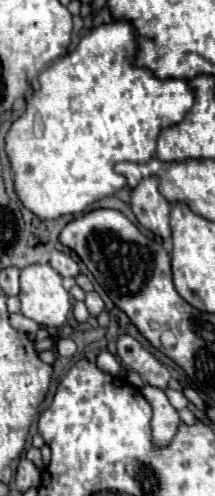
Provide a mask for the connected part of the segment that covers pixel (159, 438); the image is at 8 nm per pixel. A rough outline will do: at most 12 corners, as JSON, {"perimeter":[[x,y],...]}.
{"perimeter":[[144,386],[150,402],[152,442],[164,448],[182,420],[162,390]]}

